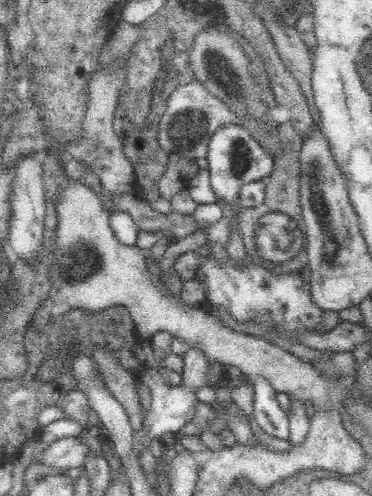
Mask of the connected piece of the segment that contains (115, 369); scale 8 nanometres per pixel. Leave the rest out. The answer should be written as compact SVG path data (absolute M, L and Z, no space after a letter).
M96 346L93 352L93 358L99 372L103 375L105 386L123 405L134 432L137 432L143 428L145 411L141 407L140 396L137 394L136 374L122 368L119 359L117 359L118 355L108 347L100 349Z

